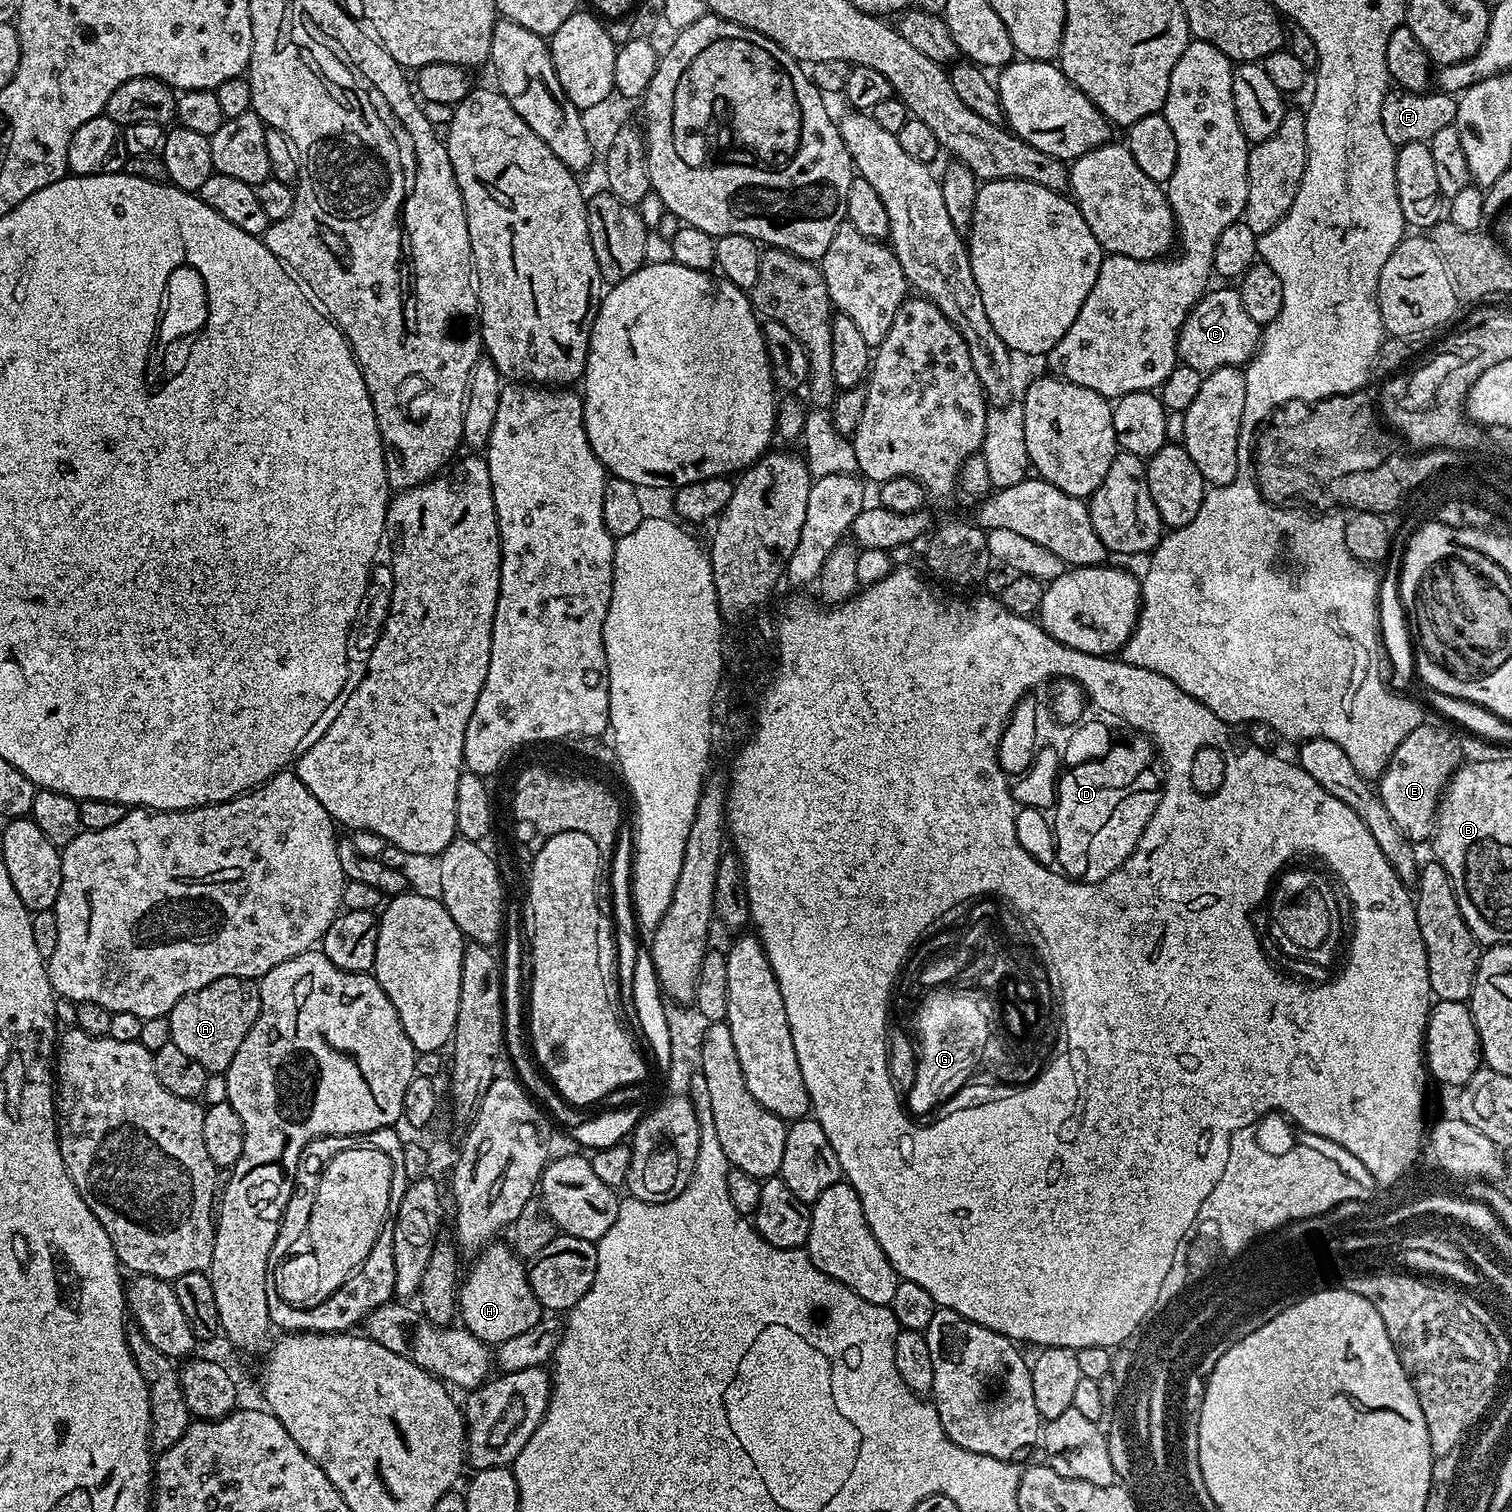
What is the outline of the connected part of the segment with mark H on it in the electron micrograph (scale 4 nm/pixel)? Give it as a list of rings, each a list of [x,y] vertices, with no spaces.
[[[493,1242],[475,1257],[458,1284],[458,1316],[463,1327],[484,1344],[495,1346],[530,1330],[542,1319],[538,1298],[528,1285],[528,1274],[521,1257],[507,1243]]]

